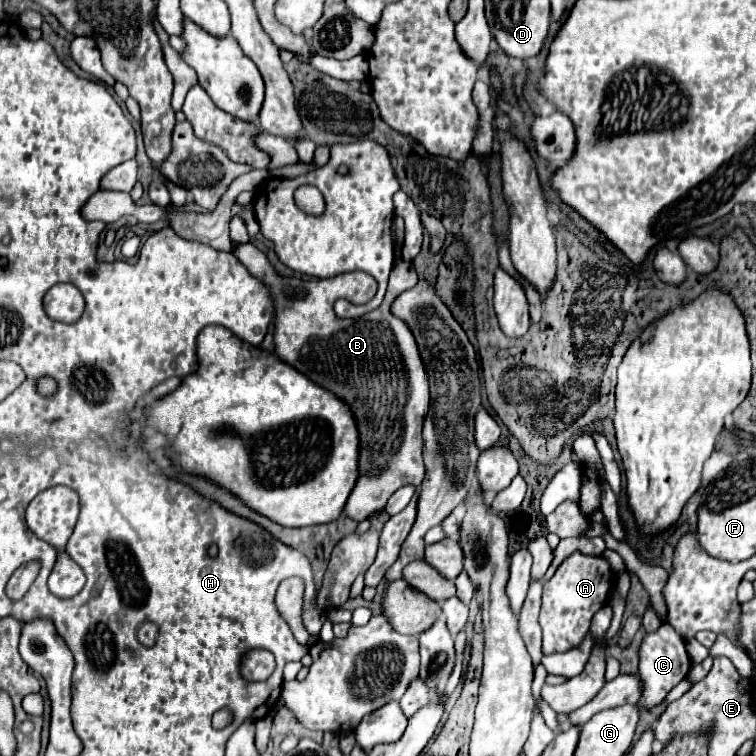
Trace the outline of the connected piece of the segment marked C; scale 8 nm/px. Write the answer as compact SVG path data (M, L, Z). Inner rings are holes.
M662 623L658 631L648 633L640 647L638 679L642 683L642 697L636 703L636 707L640 711L644 711L644 709L652 709L652 707L660 705L664 701L664 697L668 695L668 691L686 677L690 665L692 663L684 649L684 639L680 639L680 635L676 635L676 631L672 631L672 627L668 623Z

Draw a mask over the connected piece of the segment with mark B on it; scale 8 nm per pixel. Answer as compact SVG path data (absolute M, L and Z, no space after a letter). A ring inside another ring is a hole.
M252 169L250 173L242 175L226 189L216 209L206 211L206 215L186 209L172 209L172 205L136 207L134 203L130 213L140 223L156 223L160 219L166 219L180 237L194 239L214 249L224 249L236 255L256 279L262 279L266 283L276 309L276 355L308 375L320 387L330 389L354 411L360 429L360 479L346 503L344 513L361 522L372 513L382 511L396 489L408 483L416 483L418 487L424 479L420 431L430 405L428 375L410 327L390 311L394 299L418 283L418 275L410 261L396 257L382 305L370 313L364 313L360 319L338 319L334 313L334 301L340 297L348 297L348 301L352 303L370 301L376 293L376 281L372 277L362 271L346 273L334 279L310 281L284 277L272 267L268 257L256 245L232 243L228 233L232 205L242 191L256 189L264 179L268 179L268 169Z

